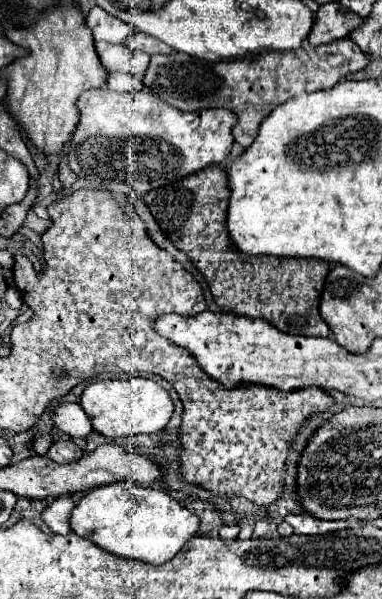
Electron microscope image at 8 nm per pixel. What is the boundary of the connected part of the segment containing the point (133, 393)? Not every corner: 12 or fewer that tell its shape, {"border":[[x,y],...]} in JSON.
{"border":[[144,376],[92,382],[80,406],[108,438],[156,434],[174,414]]}

